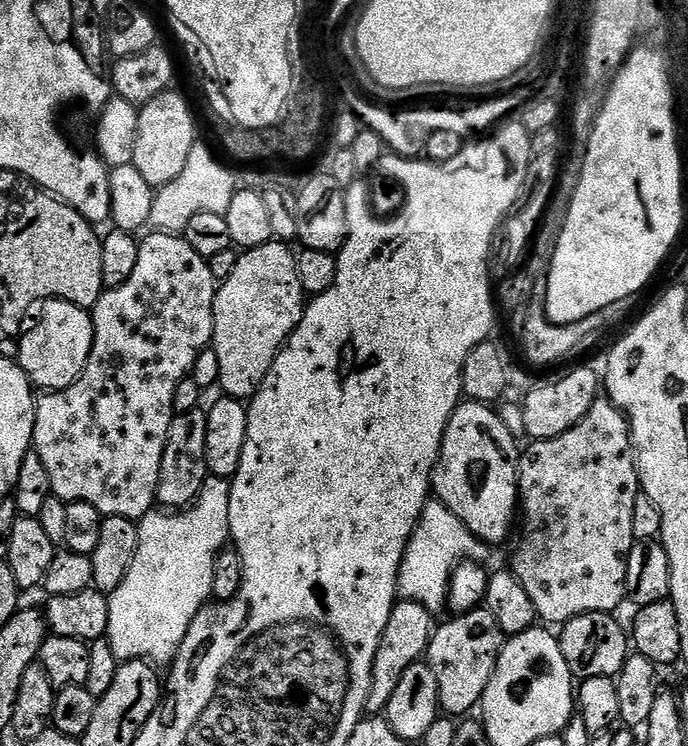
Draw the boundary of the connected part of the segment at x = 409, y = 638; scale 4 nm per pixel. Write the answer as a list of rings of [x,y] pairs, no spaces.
[[[401,599],[390,610],[390,622],[386,622],[386,630],[382,630],[382,638],[378,642],[378,654],[374,654],[372,667],[372,681],[370,694],[366,705],[367,711],[380,714],[385,711],[394,698],[394,689],[398,682],[402,682],[402,674],[410,670],[427,653],[428,644],[432,640],[434,631],[433,613],[426,610],[426,606],[418,606],[418,602]]]

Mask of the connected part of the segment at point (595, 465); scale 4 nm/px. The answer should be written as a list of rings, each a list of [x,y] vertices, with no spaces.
[[[598,398],[592,406],[586,418],[578,422],[566,434],[558,434],[558,438],[549,440],[533,440],[527,445],[529,448],[519,453],[518,456],[518,504],[522,509],[522,520],[524,525],[520,528],[520,541],[516,544],[516,549],[512,552],[512,564],[510,571],[522,586],[526,586],[526,594],[530,594],[530,602],[534,602],[534,610],[537,617],[545,625],[562,626],[582,614],[591,612],[615,613],[616,607],[620,603],[625,603],[628,587],[626,586],[626,566],[628,565],[628,555],[633,546],[634,534],[634,498],[642,494],[640,487],[640,476],[636,472],[636,453],[632,447],[632,431],[628,425],[628,420],[624,417],[624,412],[618,410],[612,401],[607,398]]]

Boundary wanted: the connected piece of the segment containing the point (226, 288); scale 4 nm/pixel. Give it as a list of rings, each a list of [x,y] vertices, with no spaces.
[[[269,242],[241,251],[230,278],[216,289],[210,346],[218,354],[218,388],[225,397],[247,401],[255,396],[280,349],[302,322],[306,294],[298,282],[296,252],[288,248],[284,242]]]

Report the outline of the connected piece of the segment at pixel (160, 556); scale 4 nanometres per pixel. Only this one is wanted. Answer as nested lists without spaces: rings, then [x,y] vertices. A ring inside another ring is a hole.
[[[209,478],[205,480],[202,490],[196,495],[195,500],[192,501],[187,510],[153,510],[147,512],[138,522],[138,550],[134,554],[134,562],[130,566],[126,578],[118,586],[118,590],[114,590],[108,596],[110,622],[108,623],[108,635],[106,639],[110,642],[110,646],[114,650],[117,660],[121,662],[126,660],[147,660],[153,665],[161,666],[160,664],[165,663],[164,665],[167,665],[176,659],[178,650],[190,630],[190,622],[194,622],[197,614],[204,609],[205,604],[209,603],[210,597],[212,596],[212,587],[214,586],[214,562],[218,553],[224,551],[230,540],[228,535],[229,487],[230,484],[227,479]]]

